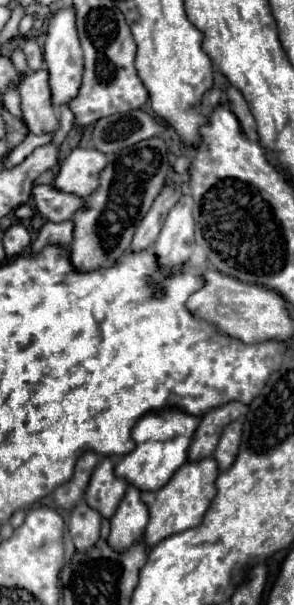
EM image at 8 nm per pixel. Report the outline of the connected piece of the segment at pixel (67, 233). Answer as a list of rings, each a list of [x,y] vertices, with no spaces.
[[[63,221],[63,223],[47,223],[43,225],[43,229],[39,231],[37,239],[31,245],[33,253],[39,253],[43,247],[47,245],[59,245],[63,249],[67,249],[71,245],[71,237],[73,235],[73,221]]]

